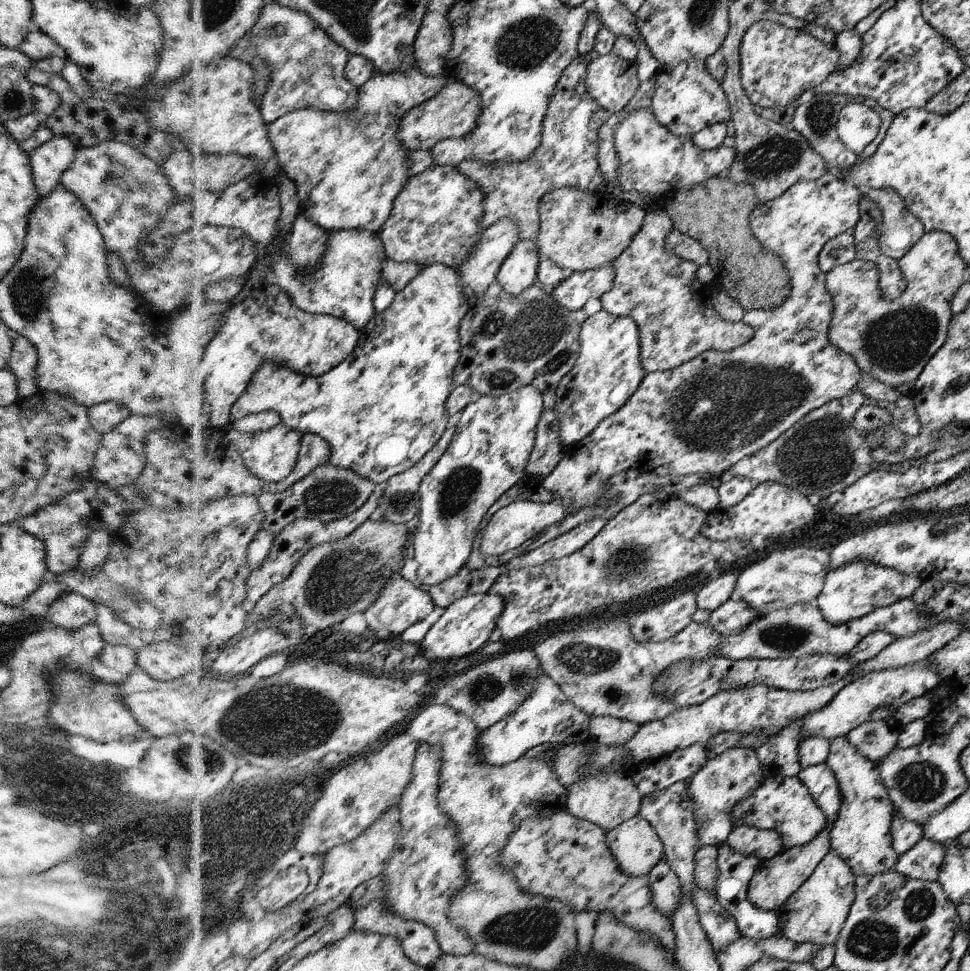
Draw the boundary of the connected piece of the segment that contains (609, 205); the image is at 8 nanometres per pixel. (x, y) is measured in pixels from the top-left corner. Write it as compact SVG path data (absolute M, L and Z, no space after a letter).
M564 187L544 195L539 204L539 220L542 230L536 240L539 254L553 260L560 268L570 272L582 272L608 267L630 246L632 239L639 234L646 222L646 212L642 207L620 200L606 191L599 195L585 193L580 189Z

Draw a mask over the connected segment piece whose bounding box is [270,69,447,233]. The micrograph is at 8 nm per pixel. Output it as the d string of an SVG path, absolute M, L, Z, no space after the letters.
M421 69L378 73L362 87L359 106L352 113L310 107L291 112L271 123L271 140L279 150L283 170L298 185L302 214L314 219L327 231L366 229L382 232L394 214L396 202L413 177L409 169L412 150L399 139L399 128L412 110L439 95L446 84L447 77L431 78Z

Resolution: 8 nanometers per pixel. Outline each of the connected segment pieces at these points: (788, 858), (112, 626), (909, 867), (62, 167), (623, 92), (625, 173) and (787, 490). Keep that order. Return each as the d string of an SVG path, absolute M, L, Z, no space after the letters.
M824 829L816 838L808 844L799 847L785 848L774 859L765 860L759 863L752 875L748 887L748 901L762 910L778 912L786 904L791 894L794 894L803 882L806 882L818 863L830 851L829 831Z
M97 603L95 605L97 606L95 623L98 625L100 636L108 644L126 645L139 652L149 644L170 640L168 629L141 631L122 622L110 607Z
M924 837L914 848L899 855L894 869L915 879L934 882L939 878L939 870L946 853L947 850L943 844Z
M54 135L29 154L33 181L40 197L48 196L75 159L75 144L67 136Z
M610 52L589 62L587 91L611 113L620 112L639 87L634 62Z
M639 110L620 123L615 132L615 148L621 162L619 189L638 191L641 195L656 195L662 205L681 188L694 187L711 176L730 168L738 158L735 146L720 145L703 149L695 144L693 137L676 135L655 117L654 112Z
M776 481L760 483L750 491L750 494L734 506L716 507L707 513L707 524L703 528L704 536L713 541L732 542L757 540L773 540L780 534L794 532L812 522L816 516L816 508L810 504L808 497L787 485Z

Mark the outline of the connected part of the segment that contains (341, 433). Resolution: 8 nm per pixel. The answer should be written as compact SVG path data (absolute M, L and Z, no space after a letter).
M435 264L426 267L403 291L397 293L394 304L385 312L378 313L370 326L362 330L361 343L352 353L352 356L346 362L334 368L333 371L322 376L308 376L298 371L292 371L286 365L281 365L276 361L268 361L263 364L254 382L248 387L248 390L240 398L232 411L231 420L235 423L237 420L246 418L250 415L258 414L262 411L276 411L282 414L283 422L290 428L295 428L300 432L314 433L323 436L332 447L332 456L330 463L339 467L346 467L348 470L360 473L360 476L366 477L376 482L387 483L393 476L405 473L414 468L435 446L438 446L440 439L448 426L450 426L450 414L447 412L447 400L454 390L454 372L459 364L460 355L462 355L462 341L460 340L459 328L462 326L462 320L466 318L467 312L471 310L467 300L463 295L461 278L459 273L452 267L443 264Z

